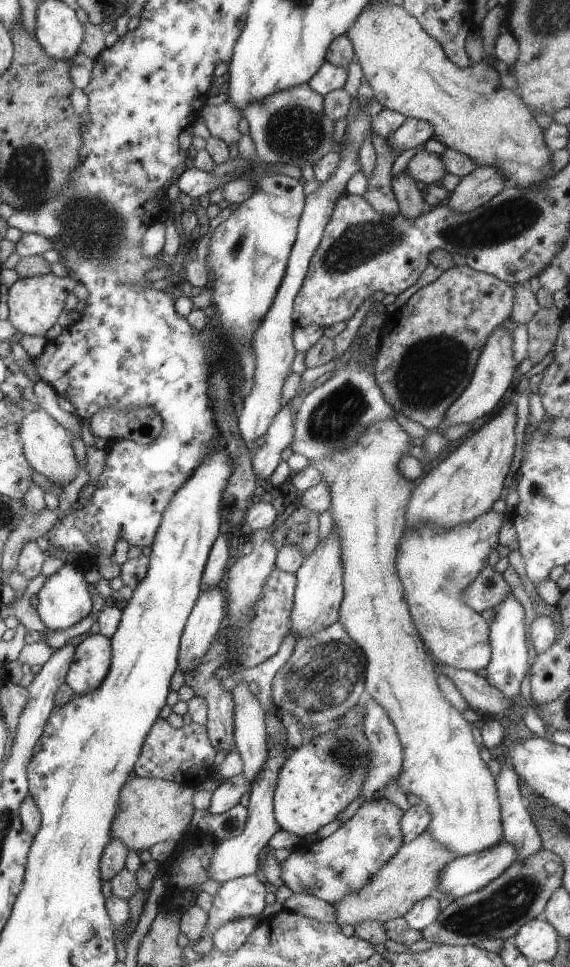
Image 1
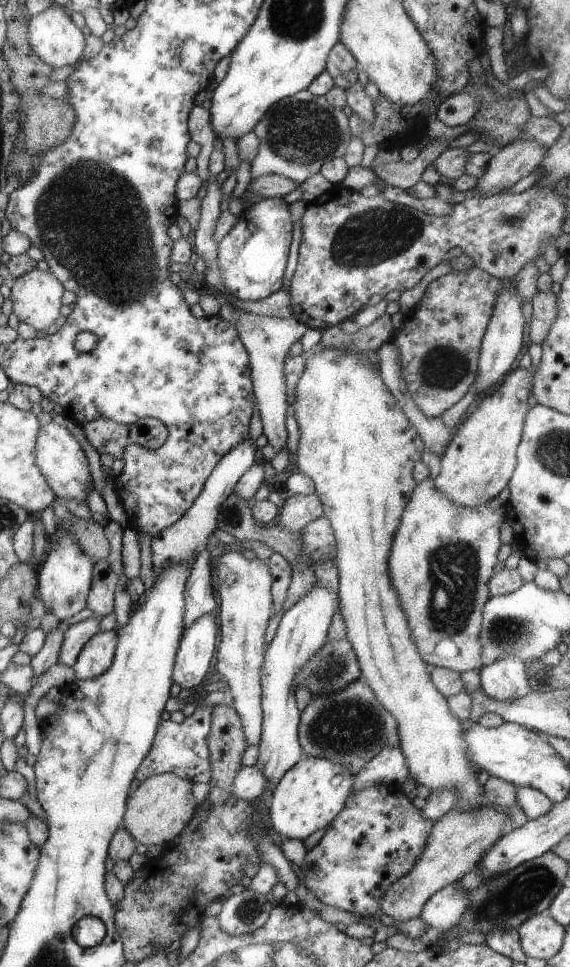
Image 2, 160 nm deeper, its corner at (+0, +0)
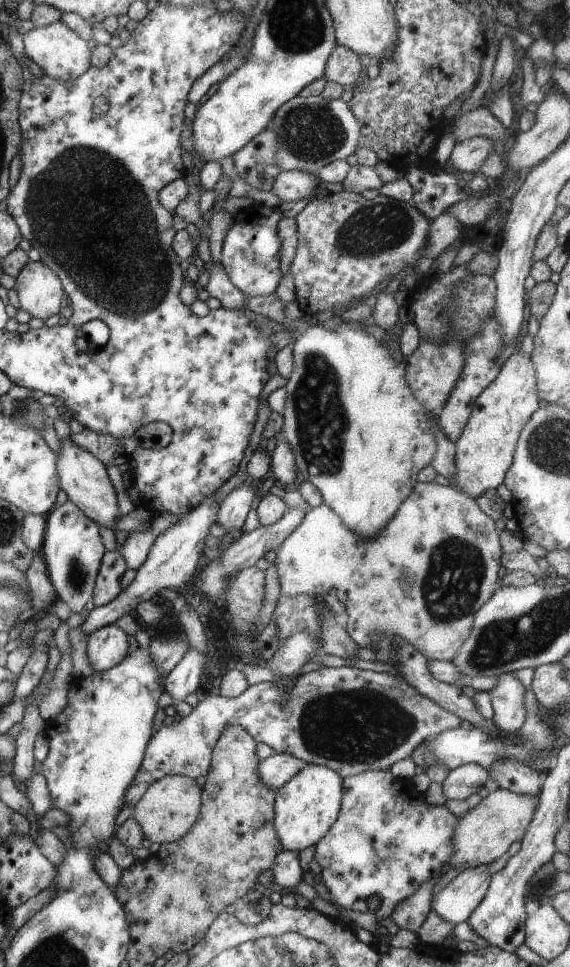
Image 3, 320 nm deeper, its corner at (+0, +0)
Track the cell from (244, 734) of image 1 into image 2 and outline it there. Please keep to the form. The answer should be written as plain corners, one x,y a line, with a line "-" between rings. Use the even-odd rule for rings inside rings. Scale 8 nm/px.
226,552
217,560
219,592
219,645
212,670
221,674
232,692
232,709
242,722
244,737
249,745
257,745
260,739
262,710
260,707
260,668
266,648
263,633
272,615
270,593
271,575
267,565
258,557
247,559
243,552

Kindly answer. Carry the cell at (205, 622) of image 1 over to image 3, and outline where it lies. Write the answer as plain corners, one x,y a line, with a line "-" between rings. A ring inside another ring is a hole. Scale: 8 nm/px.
188,647
181,660
170,670
162,680
162,688
171,696
174,703
183,701
185,696
195,692
200,686
201,674
205,672
203,654

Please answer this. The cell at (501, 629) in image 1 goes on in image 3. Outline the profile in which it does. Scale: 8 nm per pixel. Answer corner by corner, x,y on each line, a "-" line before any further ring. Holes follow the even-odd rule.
511,672
498,676
497,684
489,691
493,711
492,722
505,735
515,735
525,718
525,688
511,676

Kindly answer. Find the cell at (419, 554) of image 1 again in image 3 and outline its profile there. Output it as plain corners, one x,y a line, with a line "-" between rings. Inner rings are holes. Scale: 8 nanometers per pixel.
417,481
413,485
413,490
407,495
407,498
403,499
399,508
396,508
395,514
385,523
385,526
375,536
367,537
366,539
362,539
351,529
348,529
338,517
338,514
333,512
325,503
322,502
319,506
310,507
301,519
301,522
283,539
283,542
275,550
274,565
280,584
280,594
283,593
291,596
308,594
312,597
317,597
321,596
328,589
335,588
337,600
343,603
345,614
347,614
343,630
358,647
369,647
372,644
372,639
375,639
378,635
387,635
388,637
397,635
405,642
411,644
416,651
423,654
427,661
429,659
450,661
454,657
456,650
463,644
464,638
468,637
475,611
499,586
498,581
502,572
500,556
503,553
499,535
500,531
495,527
495,521
491,520
477,506
475,499
461,491
455,490
451,485
439,485
433,481

